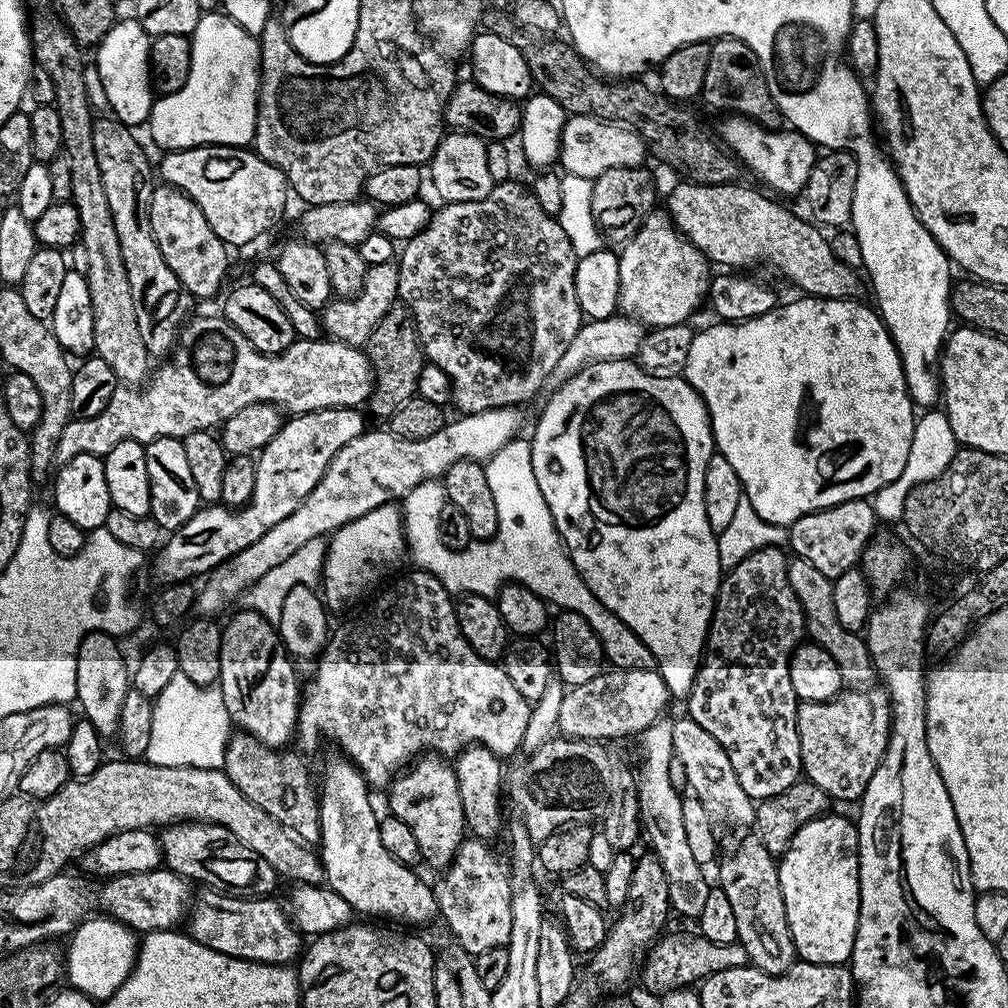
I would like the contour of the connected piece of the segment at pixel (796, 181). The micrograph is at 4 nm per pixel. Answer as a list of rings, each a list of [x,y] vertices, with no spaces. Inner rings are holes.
[[[735,114],[721,120],[724,121],[720,124],[718,136],[723,147],[727,148],[747,171],[749,168],[765,184],[765,189],[773,188],[768,190],[773,193],[781,192],[776,193],[781,197],[792,196],[795,192],[796,195],[803,193],[810,178],[810,170],[818,159],[817,145],[795,130],[780,132],[781,130],[764,128],[761,124],[755,124],[754,121]]]

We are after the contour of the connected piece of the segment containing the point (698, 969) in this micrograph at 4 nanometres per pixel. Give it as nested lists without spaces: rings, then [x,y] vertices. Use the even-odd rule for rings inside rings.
[[[664,934],[647,949],[642,960],[638,976],[644,979],[644,984],[655,994],[671,992],[673,988],[692,986],[703,981],[705,976],[713,976],[722,970],[743,968],[748,964],[748,955],[739,942],[710,942],[705,936],[668,936]]]

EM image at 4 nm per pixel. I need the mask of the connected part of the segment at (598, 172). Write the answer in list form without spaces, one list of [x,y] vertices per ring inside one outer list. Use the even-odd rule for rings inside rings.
[[[569,115],[562,130],[558,164],[564,167],[563,171],[569,176],[581,176],[593,181],[596,177],[606,174],[606,170],[614,170],[618,166],[641,167],[645,163],[644,152],[646,156],[646,142],[634,128],[626,128],[611,120],[599,120],[597,116]]]

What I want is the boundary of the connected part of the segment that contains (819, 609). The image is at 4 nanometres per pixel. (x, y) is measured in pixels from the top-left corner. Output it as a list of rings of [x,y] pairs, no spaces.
[[[792,558],[788,561],[788,581],[804,611],[807,639],[811,643],[820,644],[822,650],[826,650],[826,654],[834,658],[838,670],[842,670],[842,678],[849,689],[867,689],[878,676],[874,657],[868,650],[868,640],[861,633],[848,632],[846,626],[838,622],[838,614],[834,611],[832,580],[826,578],[826,574],[814,570],[810,562]]]

